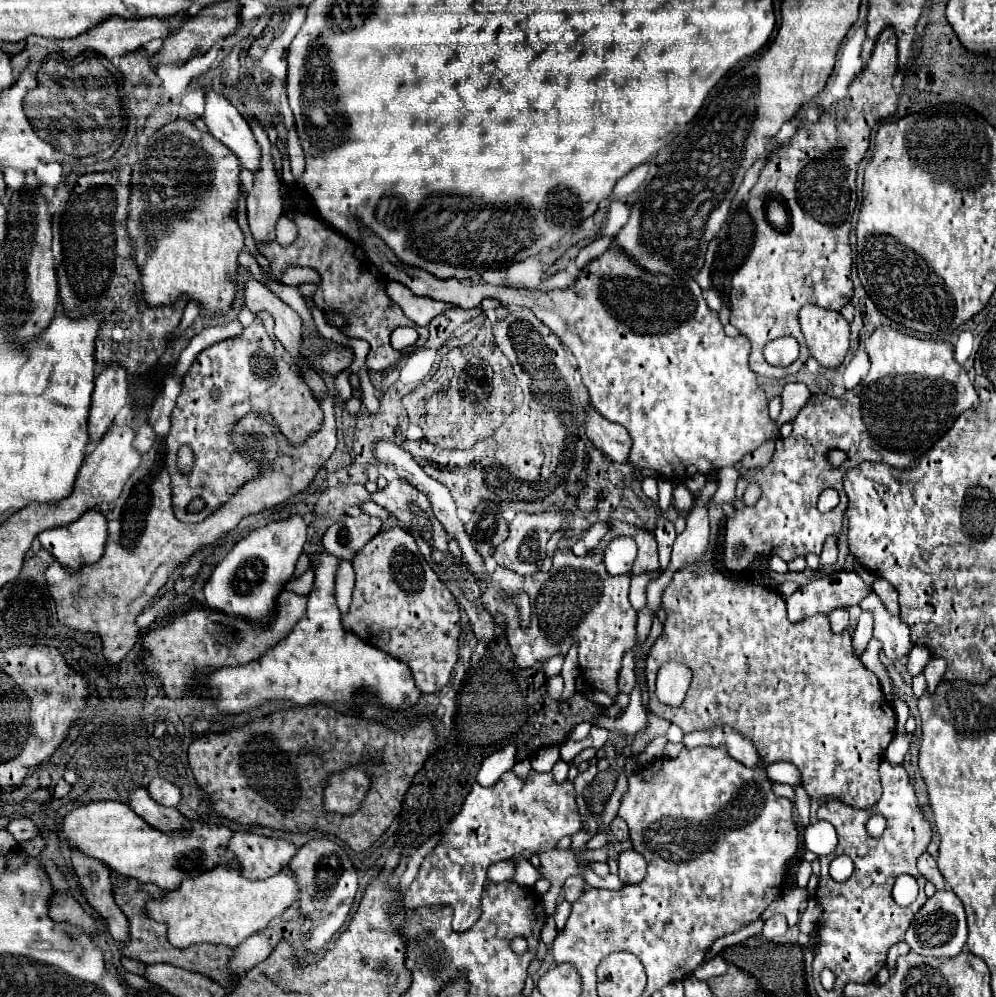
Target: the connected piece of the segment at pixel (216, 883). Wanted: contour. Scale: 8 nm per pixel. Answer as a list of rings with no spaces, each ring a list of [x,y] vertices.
[[[234,862],[218,864],[216,868],[182,882],[174,892],[166,892],[160,900],[146,904],[146,914],[168,926],[168,942],[176,948],[208,942],[236,948],[248,936],[262,932],[272,918],[280,916],[296,900],[296,878],[276,874],[266,880],[248,880],[240,874]]]

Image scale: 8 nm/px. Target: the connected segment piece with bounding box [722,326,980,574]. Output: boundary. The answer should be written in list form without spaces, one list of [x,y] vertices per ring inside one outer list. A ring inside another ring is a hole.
[[[882,326],[868,338],[866,352],[872,366],[862,384],[840,398],[812,394],[792,420],[792,434],[776,440],[772,460],[738,478],[736,512],[726,518],[724,526],[722,562],[728,572],[744,572],[756,556],[776,554],[790,562],[798,556],[820,554],[826,538],[834,536],[838,540],[842,530],[848,508],[846,494],[842,494],[842,478],[848,468],[862,460],[872,460],[906,470],[952,428],[962,412],[974,410],[980,404],[974,384],[954,360],[954,350],[948,342],[918,340]],[[834,448],[848,454],[846,464],[838,468],[828,462],[828,452]],[[752,482],[762,486],[762,498],[756,506],[746,506],[742,494]],[[826,488],[838,490],[840,504],[820,514],[816,504]],[[738,542],[746,544],[746,552],[740,558],[732,552]]]

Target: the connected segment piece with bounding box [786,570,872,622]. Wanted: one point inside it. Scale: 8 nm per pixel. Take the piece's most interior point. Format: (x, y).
(842, 589)

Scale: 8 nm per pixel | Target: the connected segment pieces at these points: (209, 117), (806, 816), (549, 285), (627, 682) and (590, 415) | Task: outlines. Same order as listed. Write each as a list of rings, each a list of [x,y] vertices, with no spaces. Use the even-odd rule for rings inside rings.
[[[212,90],[206,94],[204,122],[210,128],[210,134],[236,154],[244,170],[252,174],[260,170],[260,146],[248,122],[222,94]]]
[[[802,786],[796,788],[796,806],[800,812],[802,826],[808,826],[810,824],[810,796],[806,794],[806,790]]]
[[[560,270],[560,272],[556,272],[554,276],[550,276],[550,278],[546,278],[542,284],[540,284],[540,288],[542,290],[552,290],[552,288],[570,288],[572,284],[576,282],[576,276],[574,274],[568,274],[566,270]]]
[[[626,652],[624,660],[622,660],[622,670],[618,676],[618,688],[624,694],[630,694],[632,688],[636,686],[636,674],[634,674],[634,654]]]
[[[590,410],[586,412],[586,434],[612,462],[628,462],[632,438],[624,426],[608,422],[596,410]]]

